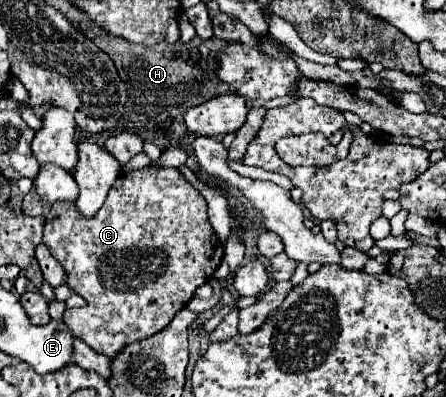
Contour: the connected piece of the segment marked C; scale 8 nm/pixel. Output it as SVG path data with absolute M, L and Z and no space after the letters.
M149 165L149 167L143 167L143 169L137 169L137 171L129 171L125 175L119 175L119 179L115 181L115 185L111 187L103 207L97 211L97 215L93 215L93 219L83 219L83 215L77 211L77 205L75 203L53 203L47 217L45 217L45 233L43 233L43 243L47 245L49 253L53 257L57 257L57 261L61 263L61 267L65 269L65 285L75 293L75 295L81 295L87 305L85 307L79 307L79 309L69 309L65 311L63 315L63 321L65 325L73 331L73 337L81 339L83 343L87 343L91 349L99 351L99 353L105 353L109 357L113 355L119 355L121 349L129 343L135 343L135 341L141 341L141 339L147 339L155 333L159 333L161 329L167 327L167 323L171 323L173 315L177 311L181 311L189 299L195 295L195 289L201 287L203 283L211 281L213 279L213 273L215 269L219 267L221 259L223 259L223 245L221 241L217 239L209 219L207 219L207 201L185 181L185 177L179 173L179 169L175 167L155 167L155 165Z

